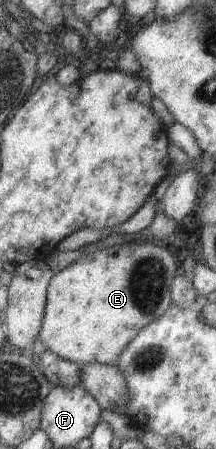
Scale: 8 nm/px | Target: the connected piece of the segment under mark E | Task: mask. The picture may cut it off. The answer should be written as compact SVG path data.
M131 241L105 249L86 252L61 271L55 271L46 288L46 303L38 339L52 354L81 365L101 363L115 366L123 347L139 333L141 327L161 317L169 305L170 288L177 274L178 259L168 247L152 241Z

